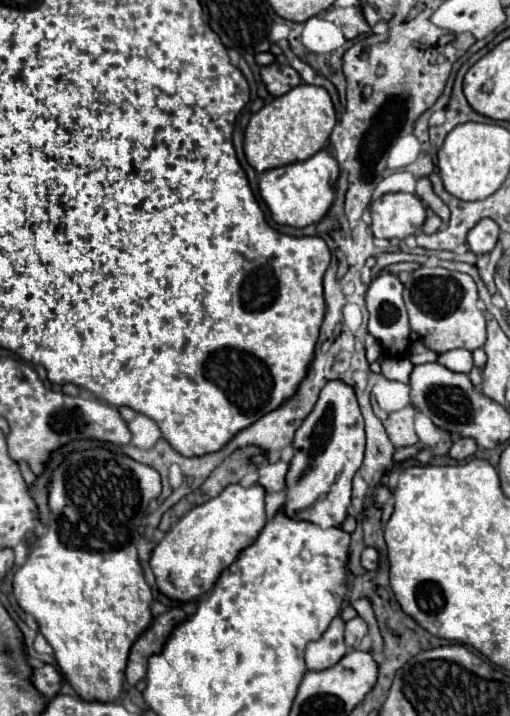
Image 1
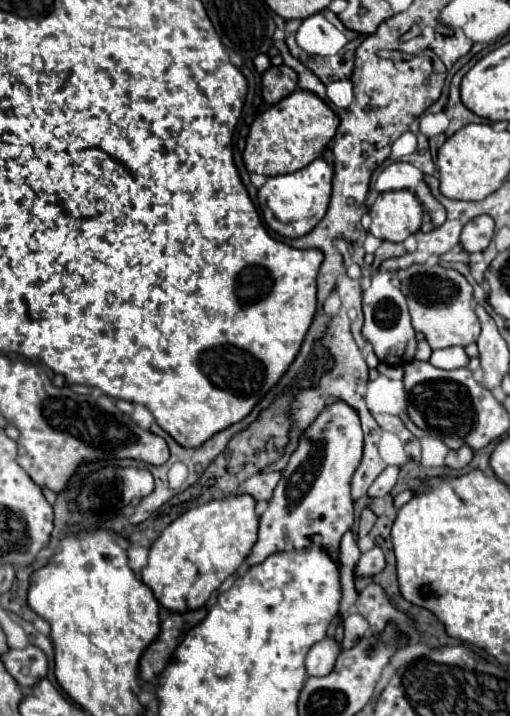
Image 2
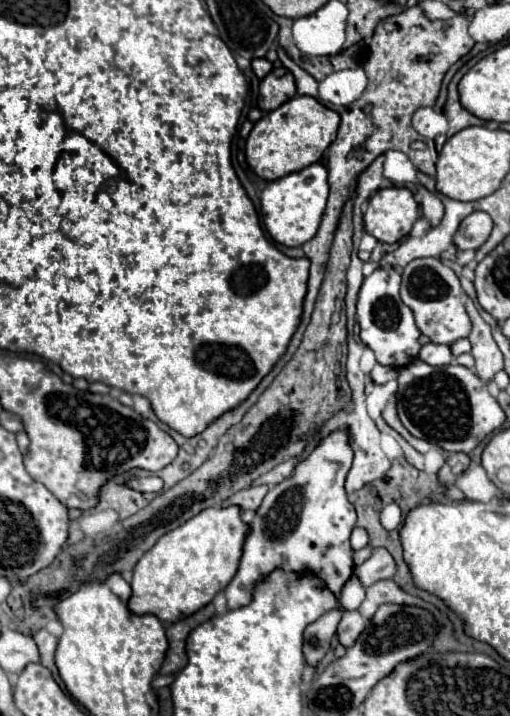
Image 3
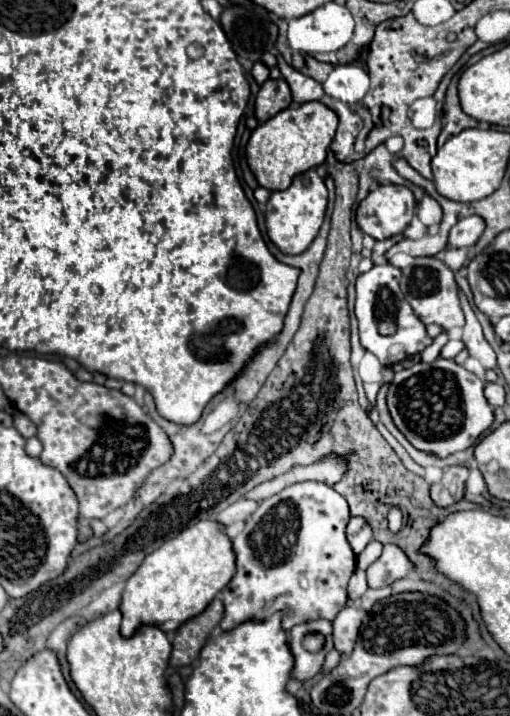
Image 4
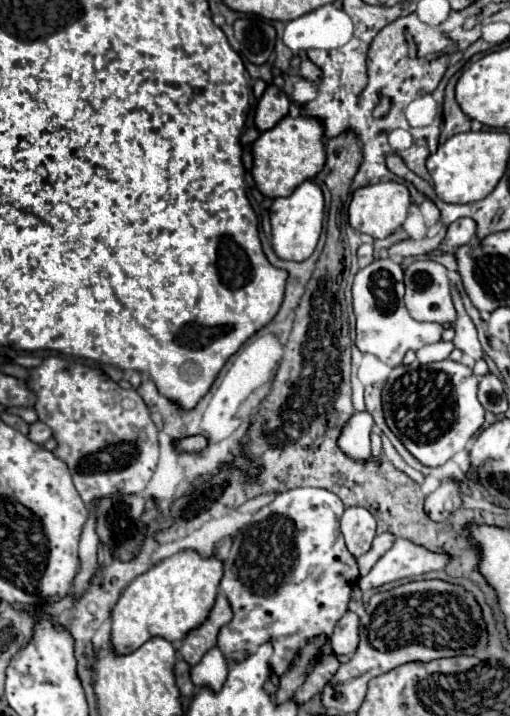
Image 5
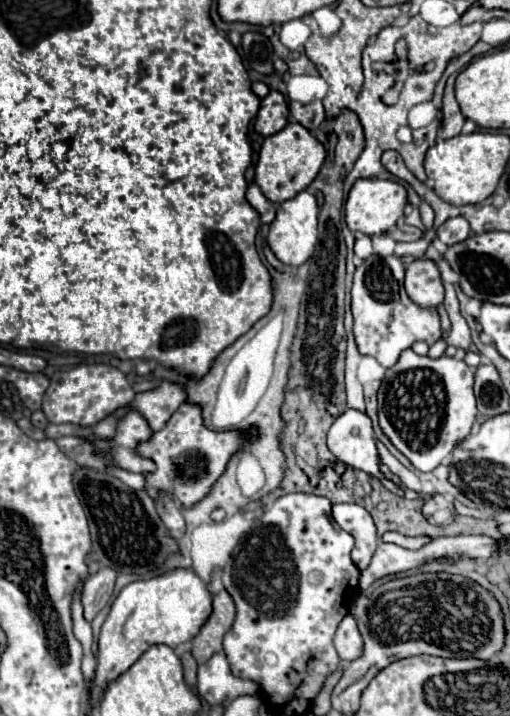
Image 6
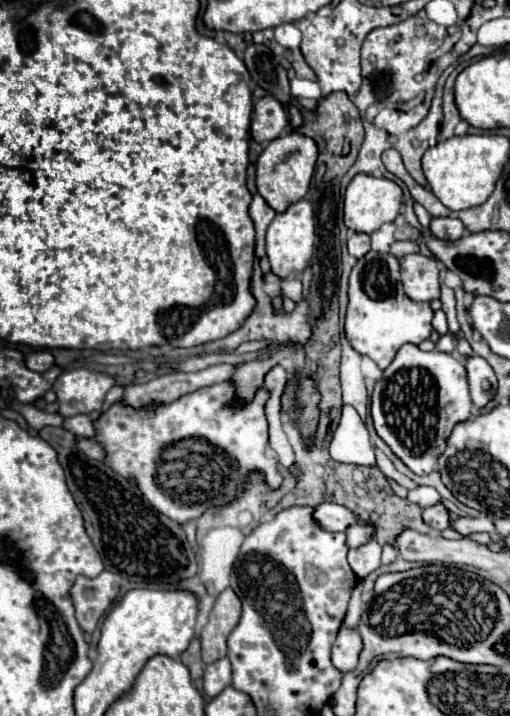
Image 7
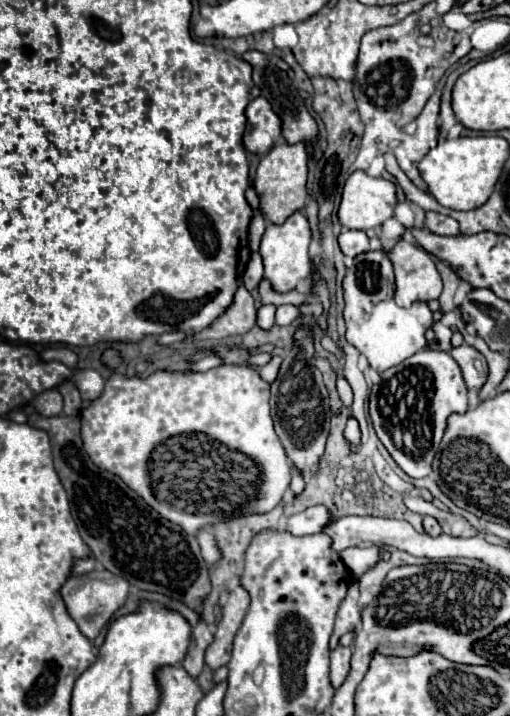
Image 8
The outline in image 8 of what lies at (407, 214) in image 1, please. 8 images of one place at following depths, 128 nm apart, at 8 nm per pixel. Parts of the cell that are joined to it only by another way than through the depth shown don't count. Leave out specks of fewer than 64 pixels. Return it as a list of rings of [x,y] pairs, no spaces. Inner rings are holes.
[[[356,170],[350,174],[350,178],[344,184],[342,200],[340,200],[340,208],[338,208],[338,220],[342,226],[354,228],[354,230],[376,228],[392,216],[396,202],[398,202],[396,200],[396,188],[392,182],[388,182],[384,178],[372,178],[366,172]]]

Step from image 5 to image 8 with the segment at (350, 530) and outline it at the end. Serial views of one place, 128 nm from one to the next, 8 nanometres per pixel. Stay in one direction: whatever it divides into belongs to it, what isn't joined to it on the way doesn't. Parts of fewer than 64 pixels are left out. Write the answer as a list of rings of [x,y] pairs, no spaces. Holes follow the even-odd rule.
[[[324,506],[306,508],[300,514],[294,514],[286,522],[286,532],[292,532],[292,536],[306,536],[306,534],[318,534],[322,526],[330,520],[330,512]],[[348,548],[340,553],[340,558],[356,578],[360,578],[368,568],[372,568],[380,558],[380,548]]]

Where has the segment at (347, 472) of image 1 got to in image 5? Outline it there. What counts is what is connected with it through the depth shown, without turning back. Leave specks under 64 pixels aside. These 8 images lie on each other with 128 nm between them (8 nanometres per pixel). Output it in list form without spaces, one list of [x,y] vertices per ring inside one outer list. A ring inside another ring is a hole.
[[[294,488],[294,490],[286,490],[286,492],[278,494],[272,504],[264,506],[262,510],[258,510],[258,512],[252,516],[252,522],[256,522],[258,526],[254,526],[254,530],[246,532],[244,536],[246,536],[246,542],[250,540],[254,548],[250,546],[250,550],[248,550],[248,546],[244,546],[242,536],[240,536],[240,532],[238,532],[238,536],[236,536],[234,542],[232,542],[230,554],[228,554],[228,558],[224,560],[224,576],[222,576],[222,582],[220,582],[220,592],[228,598],[230,606],[232,606],[232,612],[234,612],[232,622],[226,624],[226,626],[220,630],[220,634],[218,634],[218,650],[224,654],[226,660],[244,660],[244,656],[248,656],[248,652],[256,652],[256,648],[260,648],[260,644],[264,644],[264,640],[268,640],[268,642],[272,644],[272,648],[274,648],[274,654],[272,654],[272,658],[270,658],[272,676],[278,676],[278,678],[280,678],[280,676],[284,676],[286,672],[290,672],[290,668],[294,666],[294,660],[304,652],[306,644],[314,642],[314,640],[320,638],[320,636],[326,636],[326,640],[324,640],[324,644],[322,644],[322,648],[320,648],[320,654],[322,654],[322,656],[334,654],[334,652],[332,652],[332,646],[330,646],[332,628],[336,626],[336,622],[340,620],[340,616],[344,616],[344,612],[348,610],[348,602],[350,602],[352,588],[354,588],[354,584],[358,582],[358,566],[356,566],[354,556],[348,552],[348,548],[346,548],[346,544],[344,544],[344,536],[342,536],[342,532],[340,532],[340,522],[338,522],[338,518],[336,518],[336,512],[344,512],[344,504],[342,504],[342,500],[340,500],[336,494],[332,494],[332,492],[328,492],[328,490],[322,490],[322,488]]]

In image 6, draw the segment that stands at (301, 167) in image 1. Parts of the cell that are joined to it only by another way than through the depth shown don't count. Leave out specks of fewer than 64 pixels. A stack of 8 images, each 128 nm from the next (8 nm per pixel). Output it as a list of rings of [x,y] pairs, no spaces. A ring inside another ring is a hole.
[[[300,192],[298,196],[276,206],[276,218],[270,224],[268,246],[276,258],[286,266],[302,266],[314,252],[318,244],[318,204],[310,192]]]

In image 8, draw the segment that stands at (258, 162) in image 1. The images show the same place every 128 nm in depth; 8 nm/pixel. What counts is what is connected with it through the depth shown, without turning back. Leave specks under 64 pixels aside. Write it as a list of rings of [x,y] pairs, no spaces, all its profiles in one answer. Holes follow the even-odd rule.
[[[280,144],[260,158],[256,178],[254,178],[254,190],[260,198],[260,210],[268,222],[284,224],[284,220],[292,216],[292,212],[304,208],[306,178],[308,178],[308,154],[304,144],[294,144],[294,146]]]

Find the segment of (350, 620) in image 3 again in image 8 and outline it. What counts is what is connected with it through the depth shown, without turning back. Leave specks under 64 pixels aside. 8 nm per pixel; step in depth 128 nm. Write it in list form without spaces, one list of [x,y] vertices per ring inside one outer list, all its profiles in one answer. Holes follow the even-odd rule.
[[[338,646],[330,652],[330,682],[334,688],[340,688],[350,670],[350,654],[352,650],[346,646]]]

